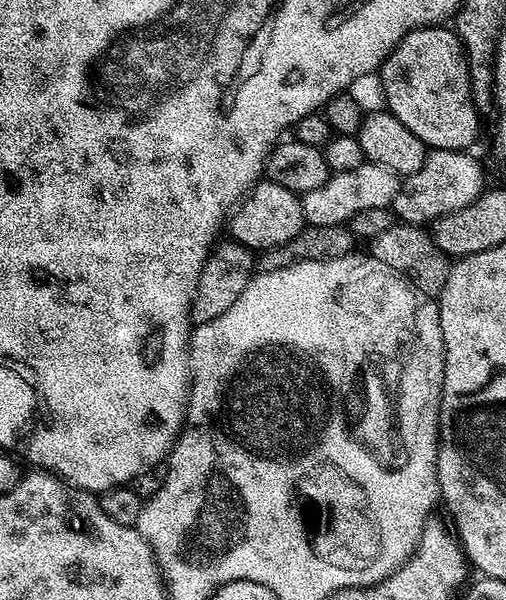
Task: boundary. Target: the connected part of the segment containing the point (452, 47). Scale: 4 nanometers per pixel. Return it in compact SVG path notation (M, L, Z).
M448 26L416 28L400 39L379 69L387 111L418 134L429 149L468 150L480 132L481 117L472 101L464 45Z

